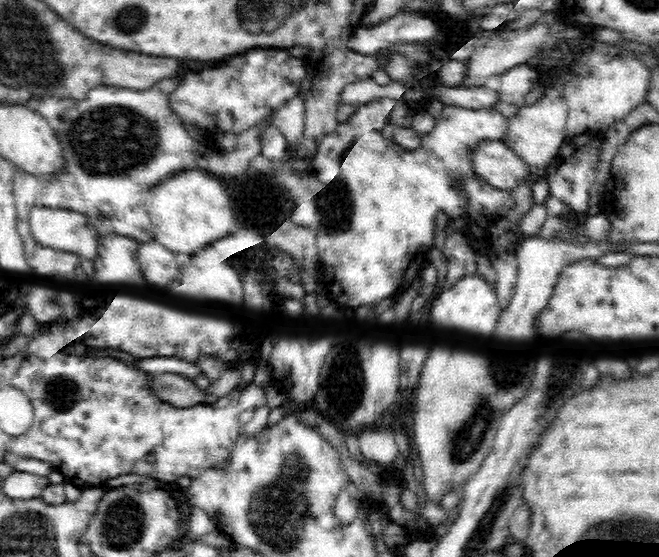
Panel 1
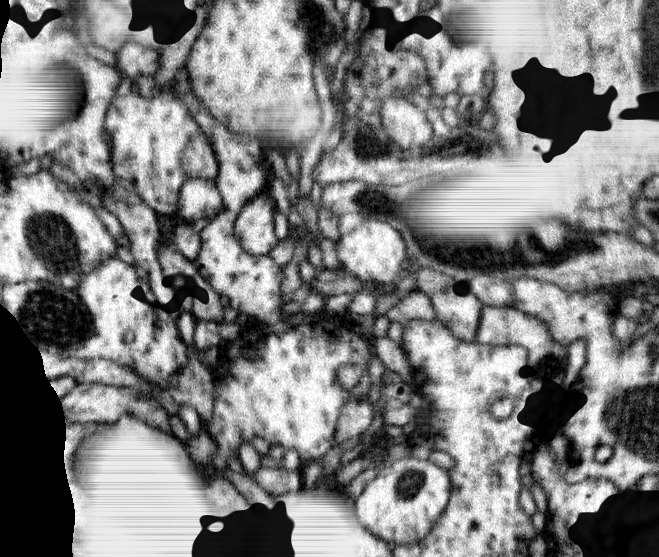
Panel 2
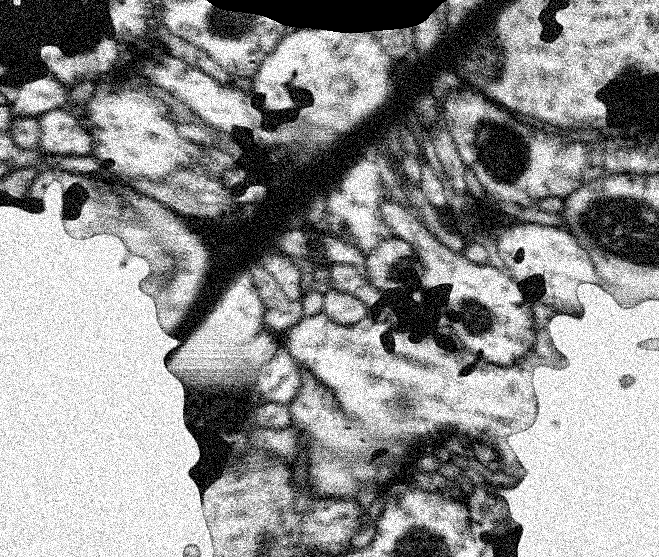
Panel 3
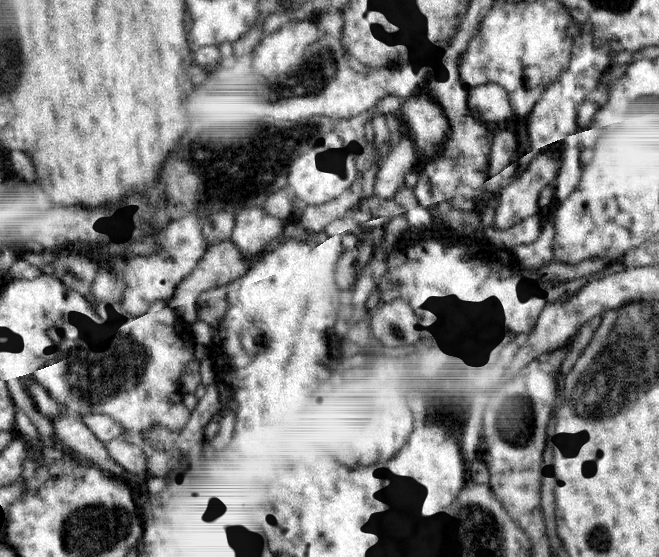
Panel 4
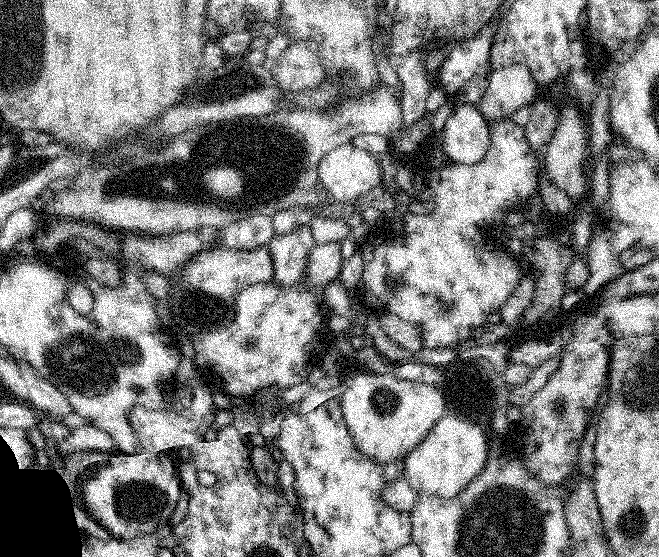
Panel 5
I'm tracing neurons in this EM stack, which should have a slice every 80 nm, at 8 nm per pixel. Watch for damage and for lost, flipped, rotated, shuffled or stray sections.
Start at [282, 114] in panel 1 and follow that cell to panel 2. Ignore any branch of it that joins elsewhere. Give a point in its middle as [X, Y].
[278, 484]

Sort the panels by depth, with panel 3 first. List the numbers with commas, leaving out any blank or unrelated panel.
3, 4, 2, 5, 1

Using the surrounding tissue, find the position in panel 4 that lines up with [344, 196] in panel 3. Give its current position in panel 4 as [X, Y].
[451, 267]

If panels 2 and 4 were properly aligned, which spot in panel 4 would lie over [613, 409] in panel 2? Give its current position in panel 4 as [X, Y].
[142, 353]

